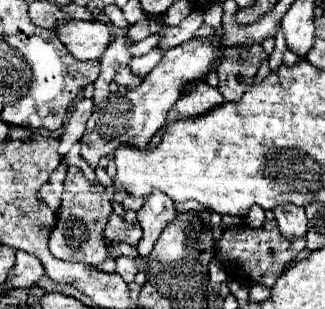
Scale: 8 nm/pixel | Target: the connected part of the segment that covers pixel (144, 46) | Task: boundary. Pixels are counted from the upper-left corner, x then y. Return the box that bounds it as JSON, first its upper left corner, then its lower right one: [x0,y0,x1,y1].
[130,34,160,56]

